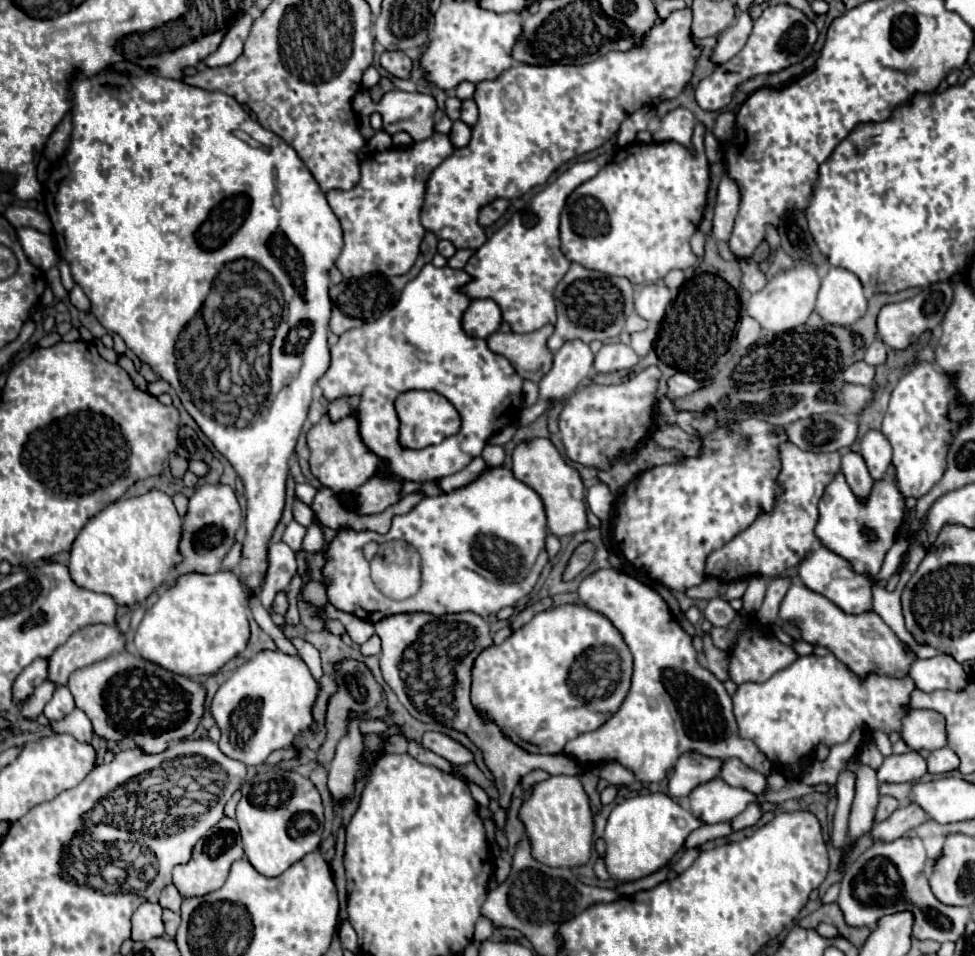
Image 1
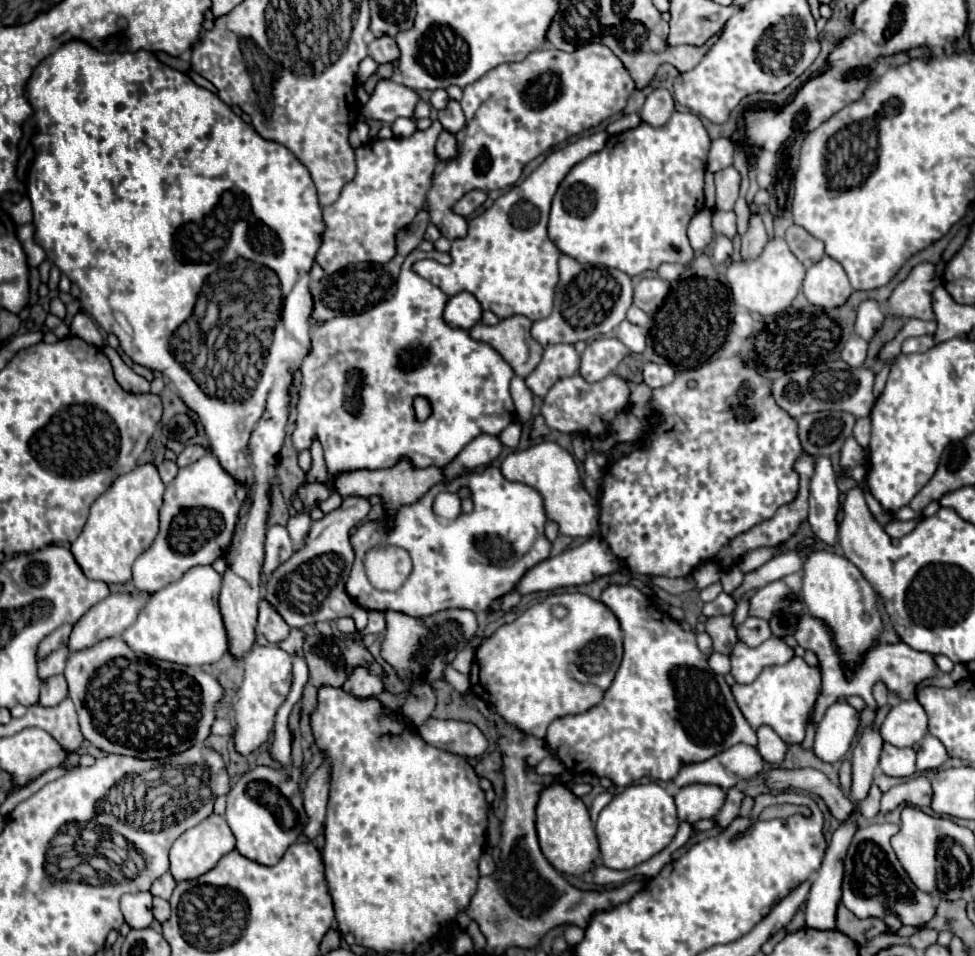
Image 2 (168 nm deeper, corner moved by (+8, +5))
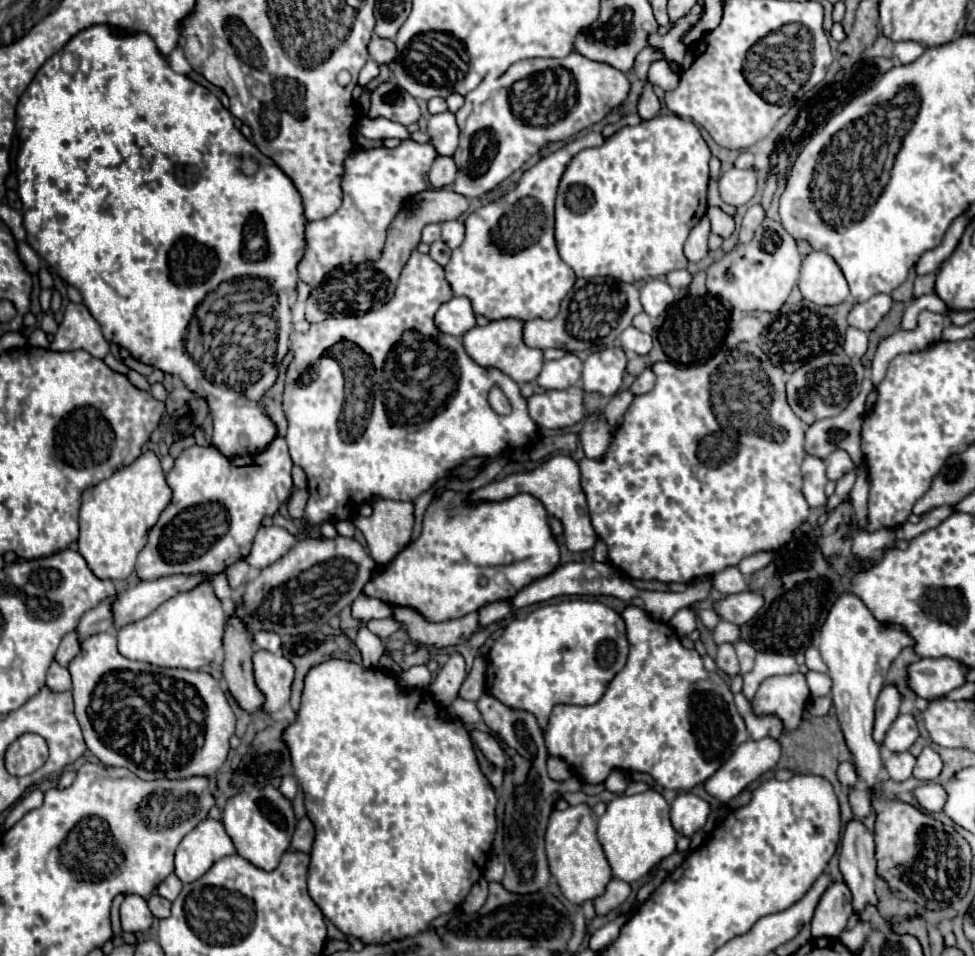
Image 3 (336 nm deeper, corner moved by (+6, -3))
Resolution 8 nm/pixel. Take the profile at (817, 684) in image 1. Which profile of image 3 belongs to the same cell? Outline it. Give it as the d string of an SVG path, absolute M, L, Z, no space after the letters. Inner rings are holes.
M794 672L786 676L766 678L750 704L756 716L774 714L782 720L784 732L792 732L802 722L802 706L806 706L808 698L810 690L806 684L806 676Z

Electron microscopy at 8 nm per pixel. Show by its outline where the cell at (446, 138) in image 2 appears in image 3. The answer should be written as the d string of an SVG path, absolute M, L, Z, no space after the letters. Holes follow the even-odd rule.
M438 156L430 168L430 186L432 188L446 188L452 186L454 178L456 178L456 164L450 156Z

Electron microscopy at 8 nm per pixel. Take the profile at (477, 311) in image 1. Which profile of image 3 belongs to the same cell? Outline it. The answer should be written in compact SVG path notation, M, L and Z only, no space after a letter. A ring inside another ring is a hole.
M452 298L440 306L440 310L434 316L434 322L444 334L460 338L476 326L476 316L468 298Z

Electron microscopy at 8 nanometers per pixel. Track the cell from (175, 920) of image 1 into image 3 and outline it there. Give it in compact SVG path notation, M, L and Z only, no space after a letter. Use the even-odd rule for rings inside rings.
M152 894L152 896L148 898L148 906L150 906L150 912L152 912L156 918L160 918L160 920L170 916L170 902L164 900L164 898L158 896L158 894Z

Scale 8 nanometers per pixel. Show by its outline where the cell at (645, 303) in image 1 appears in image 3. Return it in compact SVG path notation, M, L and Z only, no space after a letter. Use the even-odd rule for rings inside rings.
M654 278L654 280L648 280L642 290L640 290L640 302L642 302L642 308L648 316L652 318L658 318L666 306L674 300L674 292L672 288L666 284L666 280L660 280L660 278Z

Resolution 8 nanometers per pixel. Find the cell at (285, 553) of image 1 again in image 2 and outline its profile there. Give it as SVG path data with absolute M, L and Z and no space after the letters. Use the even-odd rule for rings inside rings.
M270 526L266 530L266 542L264 542L264 564L262 572L270 574L286 562L294 552L294 542L286 530L286 526Z

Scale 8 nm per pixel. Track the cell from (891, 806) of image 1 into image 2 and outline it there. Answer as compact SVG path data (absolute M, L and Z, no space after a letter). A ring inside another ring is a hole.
M872 784L872 788L870 788L868 796L856 804L856 806L858 806L858 810L860 810L860 814L862 814L864 818L868 818L868 820L870 820L870 818L874 818L874 816L878 814L878 810L880 810L880 796L882 796L880 788Z

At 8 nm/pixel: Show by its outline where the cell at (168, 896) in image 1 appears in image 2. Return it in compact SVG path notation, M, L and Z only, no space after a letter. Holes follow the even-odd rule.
M166 872L166 874L162 874L154 884L152 884L152 896L160 896L160 898L164 898L164 900L168 900L170 898L170 894L172 894L172 890L174 890L174 886L176 886L176 880L172 878L172 874L170 872Z

